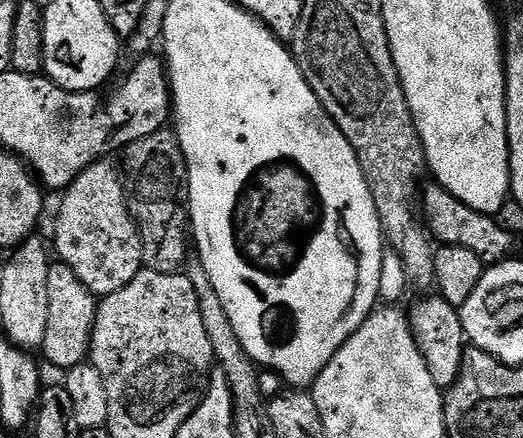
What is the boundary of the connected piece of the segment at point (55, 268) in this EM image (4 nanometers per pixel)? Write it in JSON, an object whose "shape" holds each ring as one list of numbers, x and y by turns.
{"shape":[[53,261,48,267,48,315,46,316,46,336,42,353,43,361,57,366,61,372,73,370,76,366,85,365,86,358,80,353,90,346,90,335,96,323,97,295,91,294,74,276,74,272,65,262]]}

